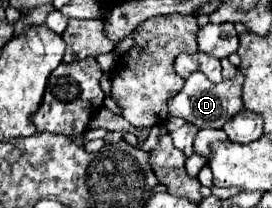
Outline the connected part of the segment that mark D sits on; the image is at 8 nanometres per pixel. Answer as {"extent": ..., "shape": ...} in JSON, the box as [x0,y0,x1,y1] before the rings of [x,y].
{"extent":[168,71,244,129],"shape":[[[240,71],[236,73],[236,79],[232,79],[232,81],[224,79],[218,85],[214,85],[212,81],[202,77],[202,73],[192,73],[186,79],[182,91],[176,97],[170,99],[170,105],[168,105],[170,115],[182,117],[182,119],[186,119],[188,123],[192,123],[196,127],[222,129],[222,125],[244,107],[244,103],[242,103],[242,85],[244,85],[244,77],[242,77]]]}

